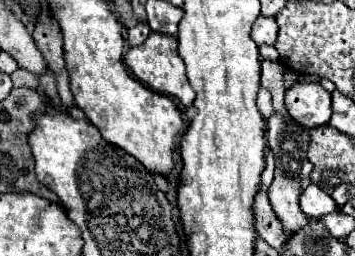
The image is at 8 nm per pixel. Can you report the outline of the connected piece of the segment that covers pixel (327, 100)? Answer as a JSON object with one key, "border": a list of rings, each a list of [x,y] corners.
{"border":[[[295,83],[285,91],[289,115],[303,127],[319,127],[331,119],[331,93],[319,83]]]}

